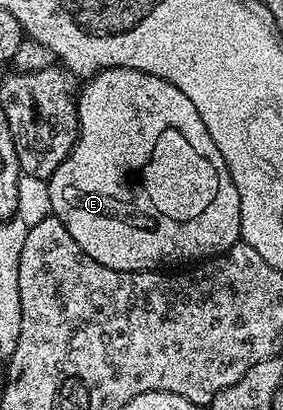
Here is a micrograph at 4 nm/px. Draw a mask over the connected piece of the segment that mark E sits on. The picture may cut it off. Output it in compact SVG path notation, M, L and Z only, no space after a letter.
M112 67L98 71L88 80L89 83L80 88L75 100L77 105L77 143L73 152L55 169L55 173L47 180L51 197L51 212L71 233L71 237L87 253L87 257L95 257L99 265L107 265L107 269L116 271L159 271L177 269L182 265L193 265L210 257L221 255L231 249L241 239L241 218L239 217L239 189L235 189L235 181L231 181L231 173L227 169L227 161L223 161L223 153L215 141L211 141L211 133L207 133L207 125L203 125L203 117L199 117L199 109L195 109L187 93L183 89L175 89L171 81L163 77L155 77L151 73L143 73L139 69Z

